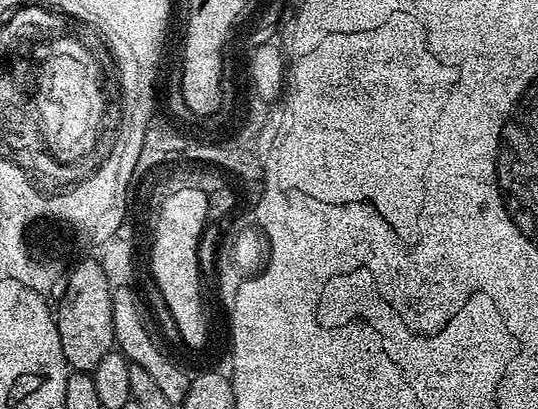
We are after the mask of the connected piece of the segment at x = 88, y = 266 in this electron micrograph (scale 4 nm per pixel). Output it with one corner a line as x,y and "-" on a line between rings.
94,257
81,259
77,264
72,264
70,280
65,286
62,300
56,303
55,318
59,329
59,345
63,345
63,357
67,361
70,369
75,371
87,371
92,373
95,365
107,357
109,351
114,350
113,341
113,318
111,309
113,308
113,293
115,287
109,283
107,276
103,273
103,268

